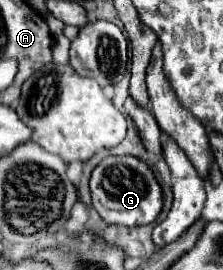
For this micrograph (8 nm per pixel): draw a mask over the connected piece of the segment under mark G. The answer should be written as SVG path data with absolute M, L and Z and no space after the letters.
M105 157L91 173L91 197L95 211L115 225L149 225L153 223L163 207L163 189L157 183L151 167L137 157Z

